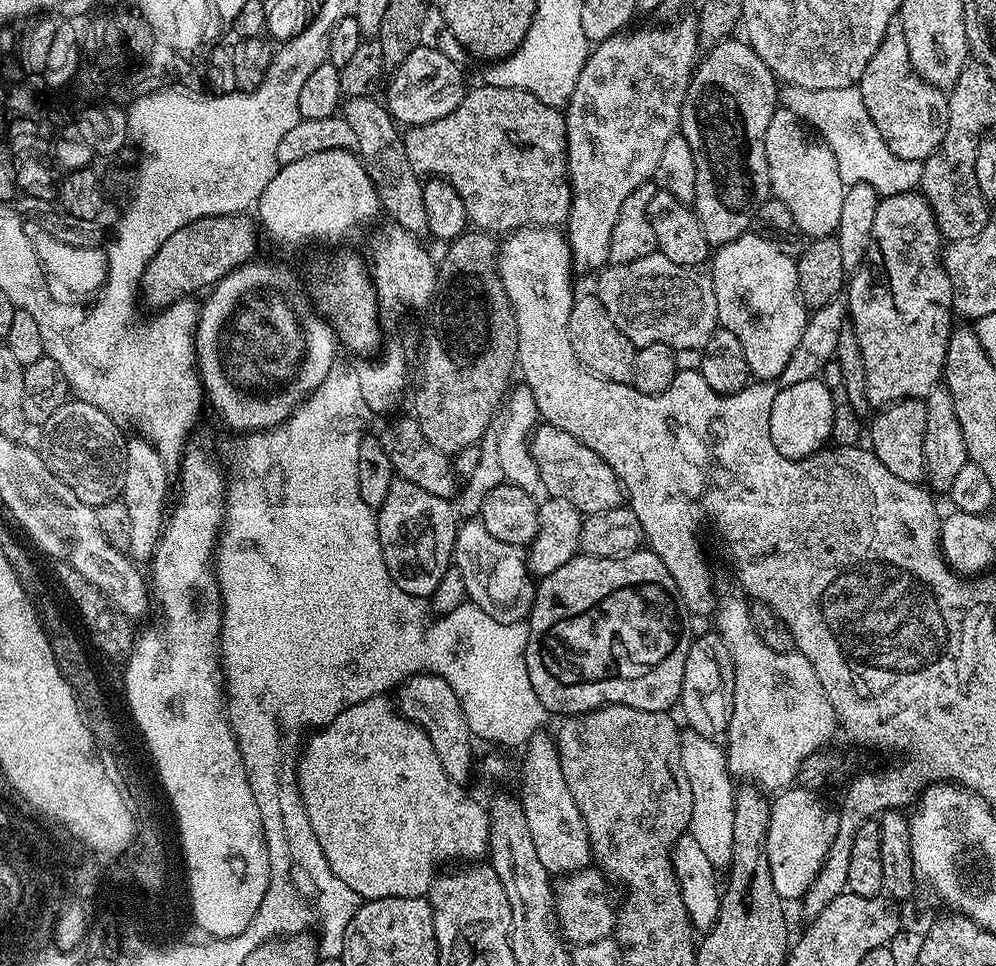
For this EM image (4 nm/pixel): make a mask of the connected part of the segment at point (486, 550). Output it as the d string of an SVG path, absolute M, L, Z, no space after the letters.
M468 518L456 530L454 567L461 572L467 599L471 603L477 604L482 610L486 610L486 614L490 614L490 618L507 624L519 624L527 621L532 610L532 604L536 600L536 584L530 575L526 552L523 547L510 545L494 538L494 534L490 534L490 530L486 530L486 526L479 518Z

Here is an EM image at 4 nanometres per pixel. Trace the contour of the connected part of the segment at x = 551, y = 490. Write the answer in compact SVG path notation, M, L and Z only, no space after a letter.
M540 422L530 437L530 445L548 496L570 502L570 506L577 508L581 514L621 507L625 495L620 479L610 466L606 466L606 462L602 462L602 458L598 458L598 454L594 454L594 450L590 450L590 446L578 442L574 434L566 434L566 430L558 426Z

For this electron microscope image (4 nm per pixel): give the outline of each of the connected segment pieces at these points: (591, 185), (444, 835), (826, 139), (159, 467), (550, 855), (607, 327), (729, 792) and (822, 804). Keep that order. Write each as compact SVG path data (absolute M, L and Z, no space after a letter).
M671 22L656 27L660 28L644 28L641 32L625 30L618 36L599 41L589 51L582 74L578 74L574 94L568 99L564 121L568 135L568 185L572 188L572 201L566 221L566 235L572 251L572 267L579 271L581 268L584 272L595 273L609 263L608 247L620 217L622 202L626 202L638 186L649 183L655 177L658 158L666 142L677 135L680 126L682 102L694 71L690 58L698 58L698 34L690 34L688 26L675 28Z
M381 694L366 702L358 702L358 706L350 706L344 710L344 714L348 714L348 709L354 712L354 716L358 716L362 720L362 730L356 734L356 742L354 742L352 762L348 764L348 768L342 768L342 772L326 772L318 784L310 784L308 788L304 784L304 787L300 789L304 809L310 818L310 826L318 838L318 846L322 846L322 854L326 854L326 862L330 862L330 870L334 870L334 874L338 874L338 878L342 878L342 882L346 882L346 886L350 886L350 890L357 892L361 901L390 898L391 896L398 898L406 898L407 896L427 897L432 881L438 875L436 863L439 860L470 862L470 854L459 856L458 853L454 852L454 848L458 848L458 846L454 846L456 842L454 842L454 836L450 836L452 834L450 826L456 826L456 812L460 810L460 802L462 804L474 802L470 802L470 794L466 791L465 785L454 782L450 778L450 774L446 774L446 770L442 770L442 762L438 762L438 754L434 754L434 746L430 746L428 735L421 730L419 724L415 724L412 720L405 720L400 715L395 703L387 695Z
M781 83L778 104L781 108L788 108L809 129L814 130L815 135L833 152L844 185L865 184L872 187L880 198L919 189L923 163L898 158L898 154L886 146L878 126L874 126L866 110L866 102L862 102L859 87L804 90L802 86Z
M143 438L129 439L125 450L125 482L120 490L120 496L126 506L126 514L130 514L130 546L127 551L131 559L136 562L151 561L152 555L156 552L156 547L160 541L160 535L164 532L166 523L166 508L164 512L164 503L168 500L168 472L169 465L164 463L153 444L149 444Z
M538 731L529 740L526 751L520 801L534 850L537 851L542 866L551 875L564 876L581 871L592 860L589 836L581 812L574 805L574 798L571 797L569 786L562 775L555 741L549 733L546 735L545 731Z
M595 294L577 295L573 299L568 319L568 337L570 346L574 346L574 354L578 354L578 362L582 362L582 366L586 366L589 372L619 384L632 383L637 345L632 344L630 338L626 338L626 334L618 330L618 326L614 326L599 296Z
M681 731L680 765L684 771L684 777L690 782L690 794L692 795L690 835L698 841L698 847L704 851L706 858L710 858L710 862L717 870L727 869L734 846L734 802L736 801L736 792L734 787L732 788L732 784L734 785L733 777L728 775L728 757L725 749L717 741L702 738L694 731Z
M793 786L781 791L771 801L766 854L770 862L770 878L774 878L774 890L778 890L781 900L785 902L799 901L809 895L808 887L815 882L836 835L842 832L838 826L837 809L828 808L827 802L816 796L819 795L813 789Z

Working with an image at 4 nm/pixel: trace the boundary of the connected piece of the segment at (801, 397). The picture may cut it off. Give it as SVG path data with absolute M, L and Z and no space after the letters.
M813 378L780 388L772 396L770 406L770 442L774 442L774 450L791 460L804 460L821 451L827 445L824 443L832 440L835 409L832 391L824 385L823 379Z

